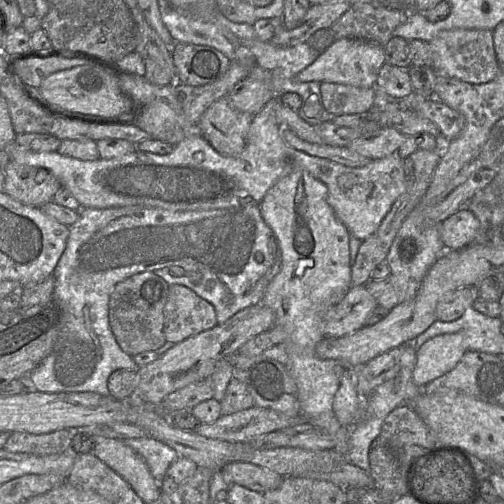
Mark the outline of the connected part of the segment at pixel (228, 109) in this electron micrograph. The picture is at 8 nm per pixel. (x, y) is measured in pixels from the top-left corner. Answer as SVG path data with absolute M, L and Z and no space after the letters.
M226 97L213 104L201 116L201 135L221 155L238 156L246 145L253 115L234 108Z

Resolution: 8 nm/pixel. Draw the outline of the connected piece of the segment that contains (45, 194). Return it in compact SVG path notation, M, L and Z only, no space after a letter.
M12 160L6 166L3 193L26 206L41 208L52 202L62 187L60 181L46 169Z

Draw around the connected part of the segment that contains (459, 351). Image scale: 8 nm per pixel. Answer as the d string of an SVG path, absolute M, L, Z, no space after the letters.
M460 333L443 334L426 341L416 352L413 381L418 387L452 370L467 352Z

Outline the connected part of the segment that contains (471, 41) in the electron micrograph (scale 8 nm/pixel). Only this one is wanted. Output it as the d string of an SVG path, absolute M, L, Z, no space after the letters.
M489 29L444 30L429 42L436 76L455 78L470 84L484 84L500 74L494 50L493 31Z

